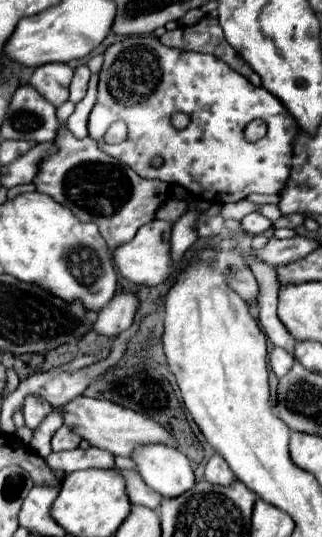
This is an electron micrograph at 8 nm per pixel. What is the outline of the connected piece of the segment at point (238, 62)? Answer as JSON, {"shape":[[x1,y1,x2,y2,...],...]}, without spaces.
{"shape":[[203,16,201,22,193,26,181,26,173,32,165,32,159,38,163,44,181,48,181,50,193,50,193,52,221,52,221,60,227,62,235,72,243,74,251,84,261,86,259,76,253,72,253,68,231,48,231,44,225,40,223,30,217,20]]}

